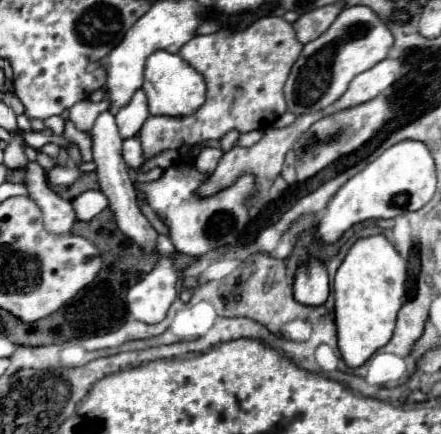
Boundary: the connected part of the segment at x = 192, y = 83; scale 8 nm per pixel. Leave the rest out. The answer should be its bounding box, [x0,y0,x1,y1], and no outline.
[142,51,206,117]

